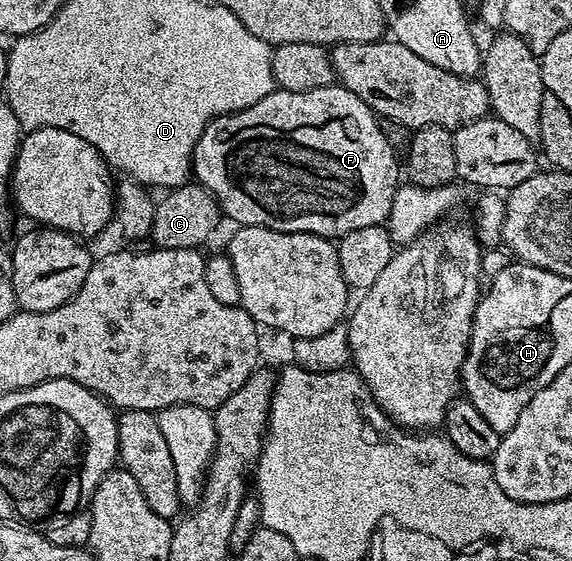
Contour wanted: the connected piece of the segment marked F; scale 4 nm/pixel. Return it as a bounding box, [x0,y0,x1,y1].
[192,85,399,239]

